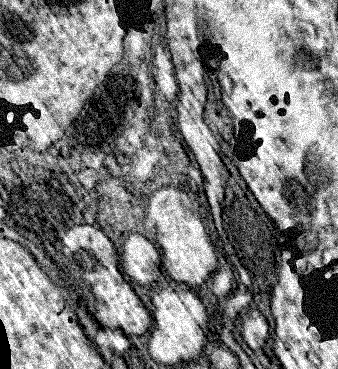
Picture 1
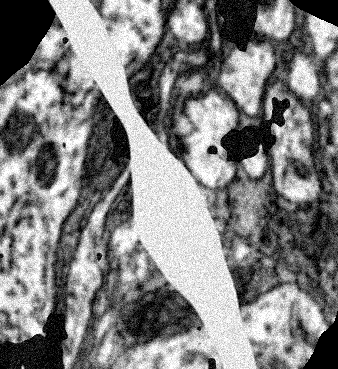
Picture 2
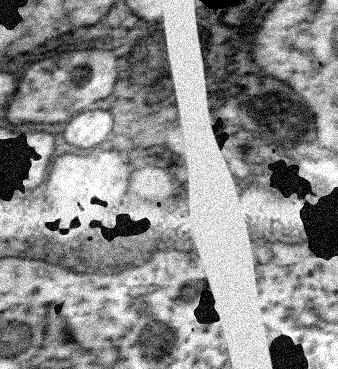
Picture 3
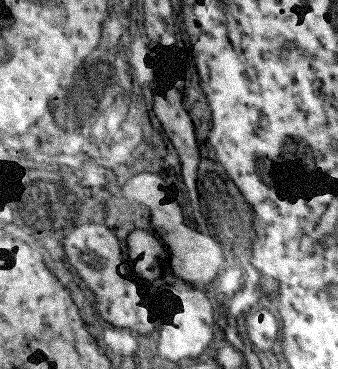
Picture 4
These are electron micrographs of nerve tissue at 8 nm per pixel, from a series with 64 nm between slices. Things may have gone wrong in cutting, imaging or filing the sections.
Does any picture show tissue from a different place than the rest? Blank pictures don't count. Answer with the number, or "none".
none

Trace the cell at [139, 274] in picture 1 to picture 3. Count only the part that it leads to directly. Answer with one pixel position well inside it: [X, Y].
[88, 130]

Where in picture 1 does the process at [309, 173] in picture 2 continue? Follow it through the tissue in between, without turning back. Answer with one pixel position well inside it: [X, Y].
[94, 257]

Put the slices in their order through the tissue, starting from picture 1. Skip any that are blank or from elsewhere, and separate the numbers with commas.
1, 4, 2, 3

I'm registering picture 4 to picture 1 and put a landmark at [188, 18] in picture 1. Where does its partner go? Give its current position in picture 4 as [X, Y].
[165, 5]

